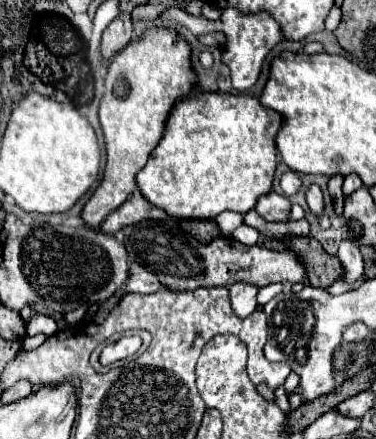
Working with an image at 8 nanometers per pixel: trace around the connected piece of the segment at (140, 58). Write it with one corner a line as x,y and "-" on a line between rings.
152,26
110,60
106,94
100,102
100,124
106,138
108,160
100,186
82,210
82,218
90,228
114,234
142,220
164,220
179,227
177,219
169,218
160,208
144,200
136,184
136,174
144,168
150,152
160,142
172,106
194,88
198,88
198,76
192,66
192,48
174,30

